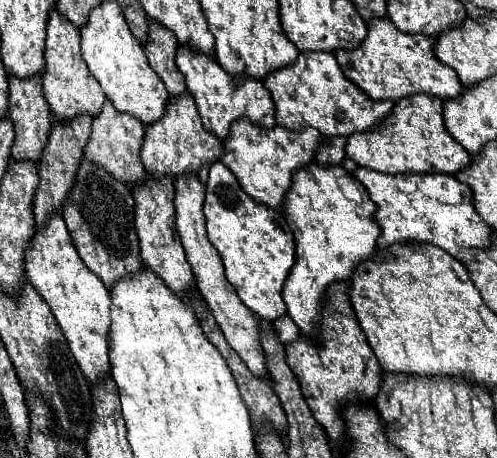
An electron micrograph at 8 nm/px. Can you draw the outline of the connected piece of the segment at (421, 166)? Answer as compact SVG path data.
M414 93L394 103L394 109L382 119L382 123L364 133L348 137L346 155L360 167L368 167L382 173L448 173L470 165L470 155L452 139L444 127L442 99L426 93Z

